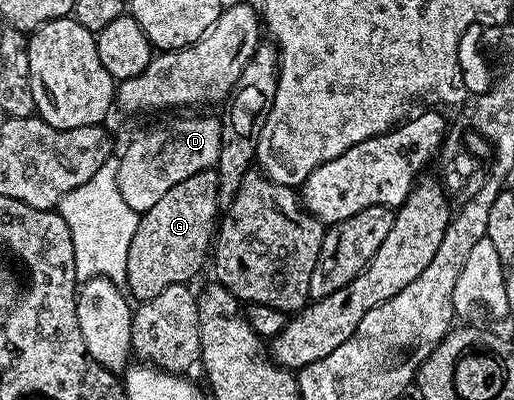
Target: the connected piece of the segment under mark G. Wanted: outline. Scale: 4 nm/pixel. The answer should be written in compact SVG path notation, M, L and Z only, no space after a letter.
M216 168L204 169L201 173L191 175L191 179L183 179L155 207L140 214L135 239L131 239L131 251L127 251L127 286L134 302L140 303L155 299L162 291L172 285L183 285L192 282L192 277L205 265L205 256L210 256L211 242L219 225L219 206L217 193Z

